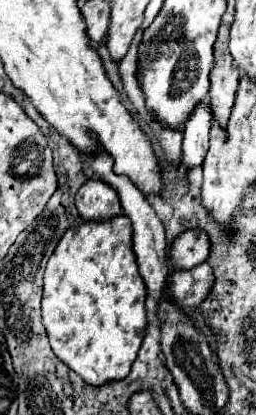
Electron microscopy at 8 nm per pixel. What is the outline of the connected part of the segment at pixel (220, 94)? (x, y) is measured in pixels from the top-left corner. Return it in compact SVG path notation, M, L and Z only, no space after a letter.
M221 23L219 37L215 41L215 63L211 69L211 89L209 89L209 101L215 119L221 123L221 127L227 125L233 101L235 101L235 91L239 85L239 73L235 73L235 65L231 61L231 53L227 49L227 39L229 39L229 23Z

